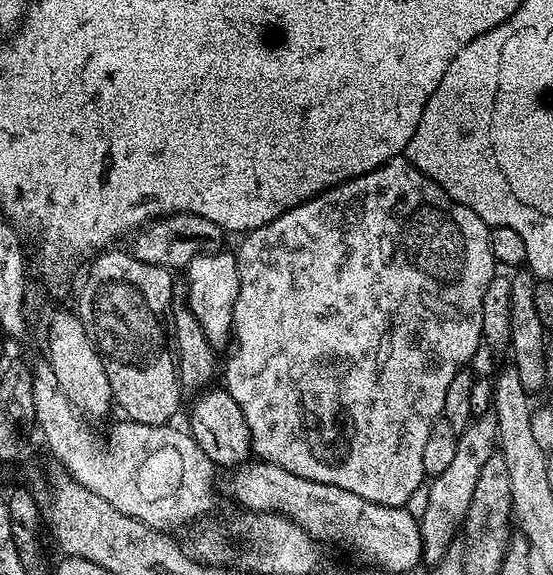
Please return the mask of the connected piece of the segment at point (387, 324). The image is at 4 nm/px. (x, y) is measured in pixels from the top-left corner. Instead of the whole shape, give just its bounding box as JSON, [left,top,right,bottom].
[223,156,497,507]

